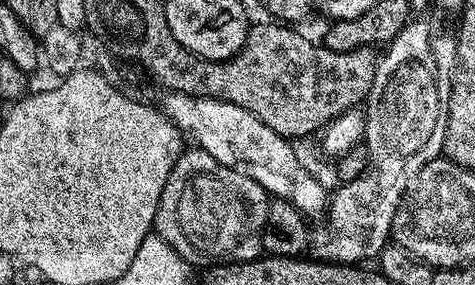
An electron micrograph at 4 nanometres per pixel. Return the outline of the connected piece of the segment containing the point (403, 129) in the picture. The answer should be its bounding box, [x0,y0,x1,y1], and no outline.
[323,17,455,264]

